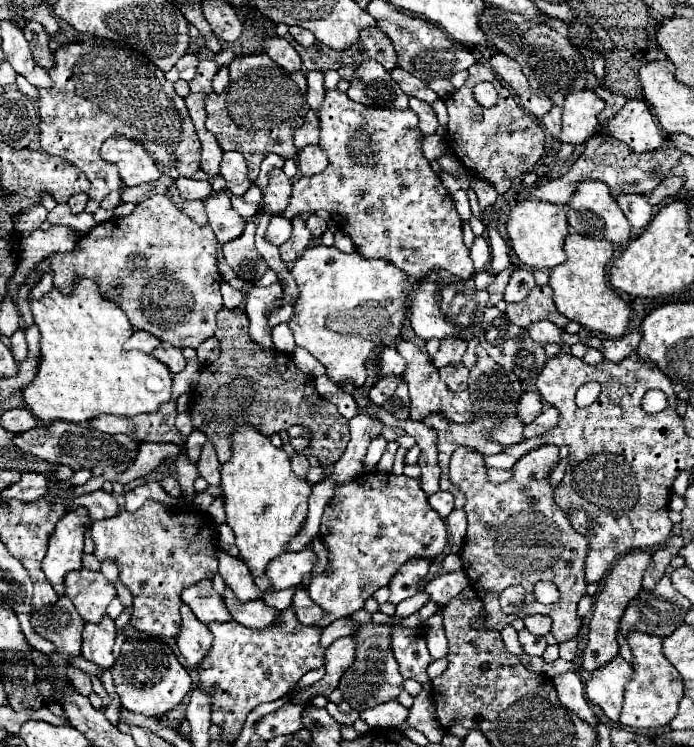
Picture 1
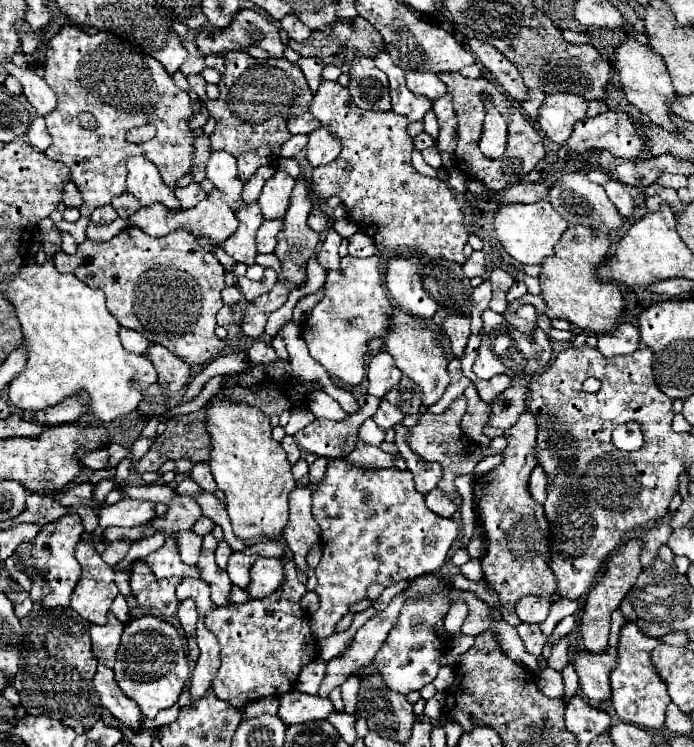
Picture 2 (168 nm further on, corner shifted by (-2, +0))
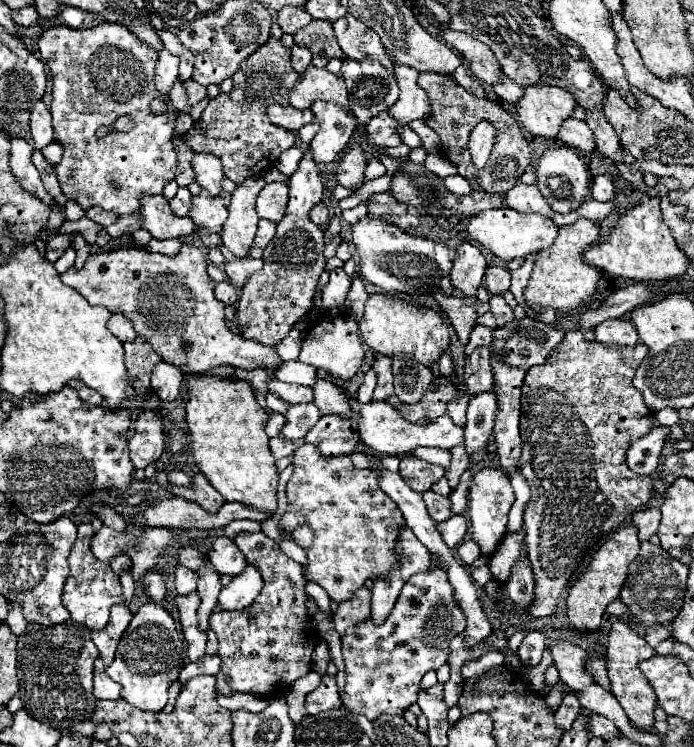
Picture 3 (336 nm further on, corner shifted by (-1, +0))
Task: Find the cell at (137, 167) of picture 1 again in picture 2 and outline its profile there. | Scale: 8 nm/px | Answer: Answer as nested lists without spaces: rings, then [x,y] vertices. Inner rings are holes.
[[[127,157],[127,191],[133,193],[143,205],[159,201],[171,211],[181,207],[175,193],[163,185],[159,169],[155,169],[155,165],[151,165],[145,157]]]

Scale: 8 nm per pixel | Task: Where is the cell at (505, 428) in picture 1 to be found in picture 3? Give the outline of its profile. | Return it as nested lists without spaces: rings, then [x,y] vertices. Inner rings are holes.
[[[368,295],[366,299],[366,313],[360,321],[360,335],[364,343],[368,343],[374,351],[394,357],[400,353],[414,355],[416,361],[424,365],[432,365],[438,361],[438,357],[446,351],[450,345],[450,329],[446,319],[424,305],[416,305],[412,301],[404,301],[398,297],[388,297],[388,295]]]

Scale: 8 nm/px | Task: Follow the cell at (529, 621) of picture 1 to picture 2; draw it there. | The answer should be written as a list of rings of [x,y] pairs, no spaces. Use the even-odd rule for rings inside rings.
[[[523,597],[519,603],[517,603],[517,609],[515,613],[519,615],[519,619],[523,623],[543,623],[549,615],[549,607],[551,603],[547,599],[541,599],[541,597]]]

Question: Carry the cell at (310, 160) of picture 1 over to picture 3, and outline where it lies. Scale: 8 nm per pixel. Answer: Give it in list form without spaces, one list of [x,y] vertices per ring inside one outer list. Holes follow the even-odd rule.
[[[314,101],[310,109],[320,123],[320,131],[310,143],[310,153],[318,165],[332,163],[348,145],[358,119],[350,109],[332,105],[332,101]]]

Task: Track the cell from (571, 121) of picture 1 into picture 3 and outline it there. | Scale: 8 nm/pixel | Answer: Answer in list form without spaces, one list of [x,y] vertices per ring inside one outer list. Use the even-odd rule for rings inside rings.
[[[528,85],[524,95],[514,103],[518,113],[518,123],[540,137],[556,137],[560,125],[574,111],[574,97],[564,89],[550,85]]]

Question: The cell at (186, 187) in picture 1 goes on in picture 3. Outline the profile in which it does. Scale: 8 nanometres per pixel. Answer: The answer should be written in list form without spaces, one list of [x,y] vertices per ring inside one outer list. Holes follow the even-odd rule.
[[[180,187],[178,193],[174,195],[174,199],[170,199],[170,209],[178,215],[178,217],[186,217],[190,211],[190,191],[186,187]]]

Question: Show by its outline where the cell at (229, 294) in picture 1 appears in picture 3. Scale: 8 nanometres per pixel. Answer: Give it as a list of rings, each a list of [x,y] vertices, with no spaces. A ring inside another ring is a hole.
[[[230,281],[216,283],[214,293],[216,293],[218,301],[222,301],[224,305],[234,305],[238,301],[238,289],[234,285],[230,285]]]

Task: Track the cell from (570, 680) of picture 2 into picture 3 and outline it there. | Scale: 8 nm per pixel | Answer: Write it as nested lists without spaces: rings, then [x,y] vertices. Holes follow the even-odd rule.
[[[574,693],[564,695],[564,701],[562,701],[560,709],[558,709],[556,715],[554,715],[554,717],[556,717],[556,725],[558,725],[562,731],[570,729],[570,725],[572,725],[574,719],[578,717],[578,713],[580,713],[580,703],[578,703],[576,695],[574,695]]]

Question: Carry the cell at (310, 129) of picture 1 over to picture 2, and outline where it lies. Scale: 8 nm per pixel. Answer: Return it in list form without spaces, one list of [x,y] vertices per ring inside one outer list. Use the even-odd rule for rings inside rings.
[[[305,113],[305,115],[299,115],[299,117],[291,117],[289,121],[287,121],[287,127],[289,127],[289,131],[293,133],[293,135],[309,135],[309,133],[313,133],[315,129],[319,129],[321,127],[321,123],[319,121],[315,121],[315,117],[311,117],[311,113]]]

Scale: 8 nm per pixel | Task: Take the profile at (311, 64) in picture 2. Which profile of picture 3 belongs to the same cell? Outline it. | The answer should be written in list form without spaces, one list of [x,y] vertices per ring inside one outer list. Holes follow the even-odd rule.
[[[292,45],[292,49],[290,49],[290,61],[292,61],[294,71],[302,75],[306,71],[306,67],[310,65],[310,61],[312,61],[310,49],[306,49],[302,45]]]

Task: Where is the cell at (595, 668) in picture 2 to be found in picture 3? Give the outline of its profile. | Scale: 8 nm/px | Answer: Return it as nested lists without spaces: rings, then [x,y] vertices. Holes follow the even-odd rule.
[[[552,641],[548,645],[548,649],[550,649],[552,659],[554,659],[552,663],[560,673],[560,679],[568,687],[580,691],[580,689],[594,683],[592,677],[584,669],[584,665],[588,663],[588,653],[584,649],[580,649],[578,645],[566,643],[566,641]]]

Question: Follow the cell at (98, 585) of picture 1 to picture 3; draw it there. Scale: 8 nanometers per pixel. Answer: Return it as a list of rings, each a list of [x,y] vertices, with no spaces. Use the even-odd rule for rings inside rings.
[[[90,523],[78,525],[78,539],[72,545],[72,551],[68,555],[70,575],[66,579],[64,591],[62,591],[62,605],[68,609],[70,619],[88,627],[88,629],[104,629],[110,619],[110,607],[116,603],[124,603],[122,597],[122,585],[118,575],[112,571],[108,561],[98,561],[90,551],[90,539],[94,535],[94,529]]]

